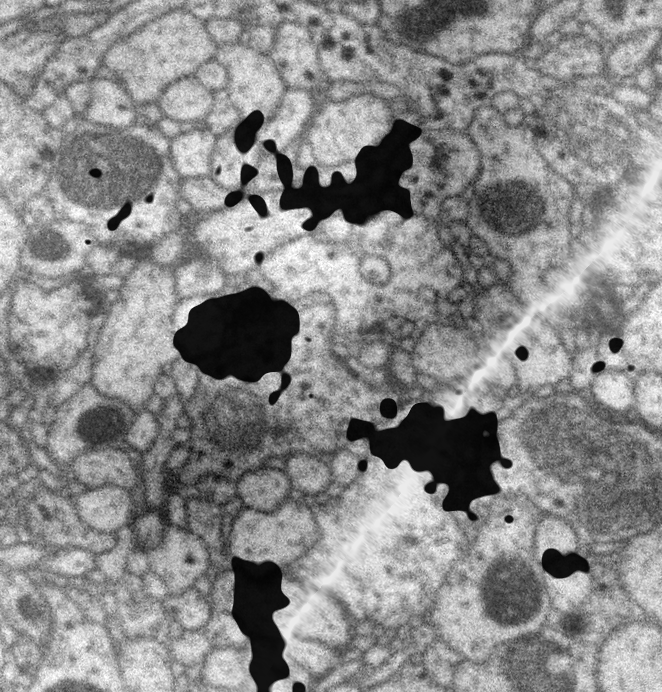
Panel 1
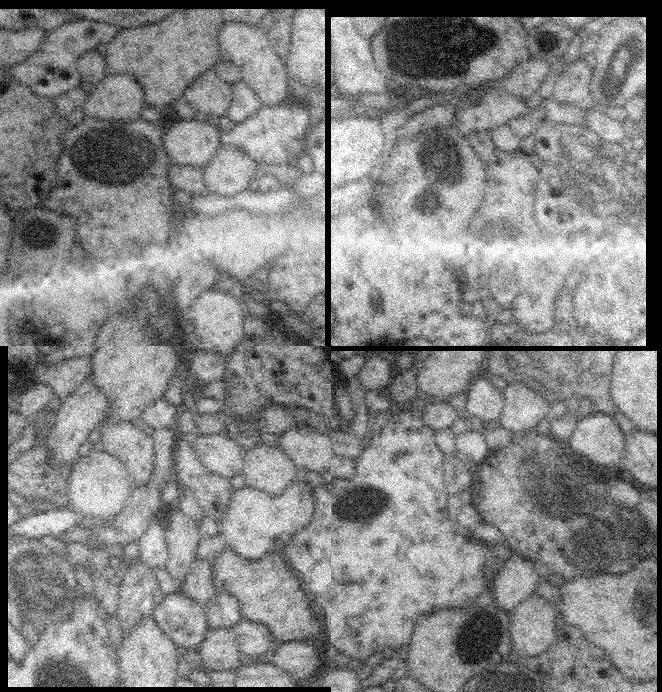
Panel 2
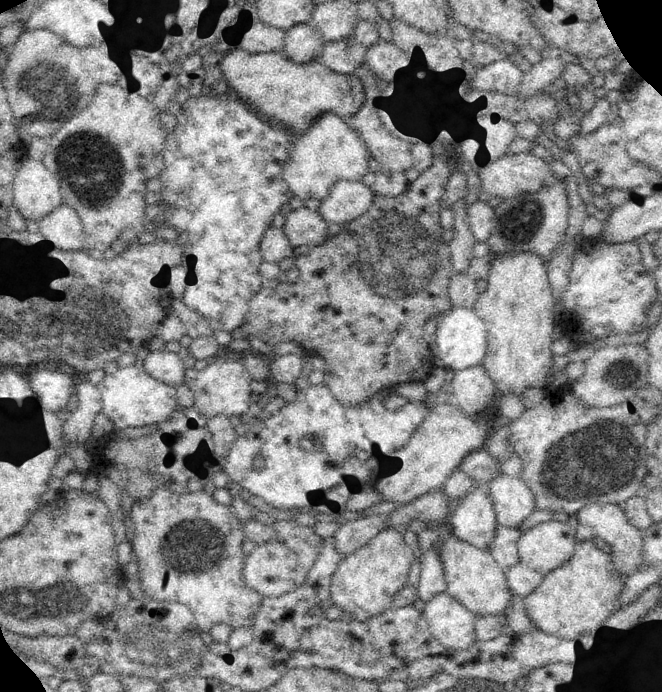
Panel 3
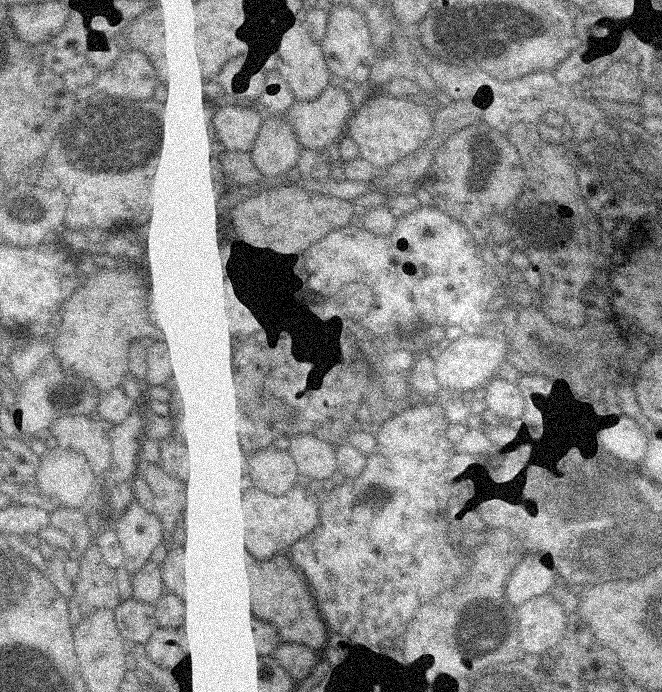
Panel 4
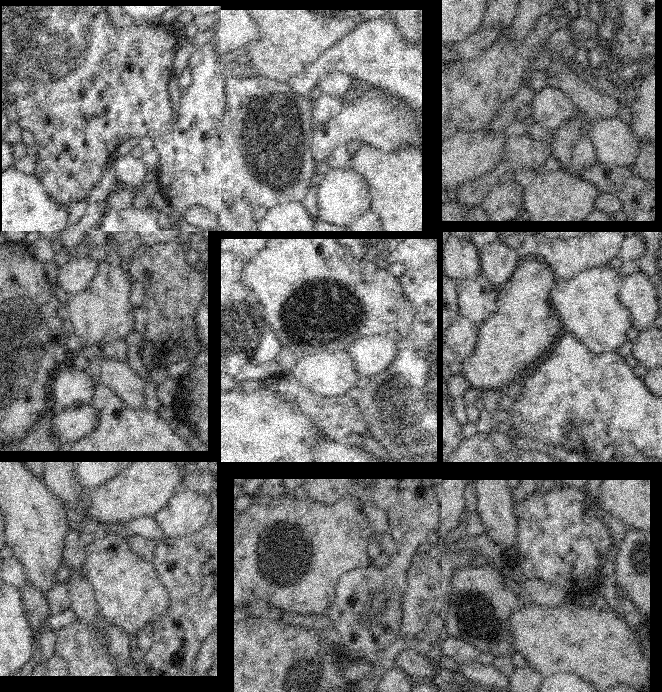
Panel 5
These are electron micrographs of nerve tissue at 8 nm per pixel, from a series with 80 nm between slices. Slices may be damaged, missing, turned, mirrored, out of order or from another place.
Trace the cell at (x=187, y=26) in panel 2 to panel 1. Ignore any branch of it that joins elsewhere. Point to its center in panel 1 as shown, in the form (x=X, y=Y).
(x=170, y=49)

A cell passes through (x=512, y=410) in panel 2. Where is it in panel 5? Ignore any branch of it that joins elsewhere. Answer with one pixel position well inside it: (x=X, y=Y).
(x=102, y=313)

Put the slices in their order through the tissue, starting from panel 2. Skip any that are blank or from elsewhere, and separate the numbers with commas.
2, 4, 1, 3, 5

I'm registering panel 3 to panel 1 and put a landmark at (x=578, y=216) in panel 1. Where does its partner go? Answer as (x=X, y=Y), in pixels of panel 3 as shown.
(x=133, y=555)

